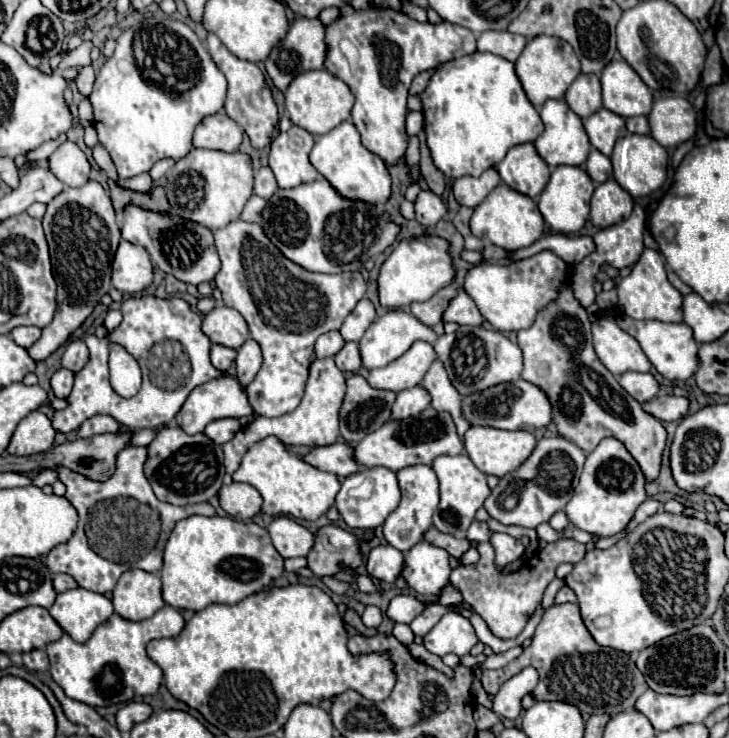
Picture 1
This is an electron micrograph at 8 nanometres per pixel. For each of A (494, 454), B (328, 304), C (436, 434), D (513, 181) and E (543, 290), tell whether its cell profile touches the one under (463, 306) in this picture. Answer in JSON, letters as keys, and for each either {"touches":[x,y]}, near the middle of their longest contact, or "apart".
{"A":"apart","B":"apart","C":"apart","D":"apart","E":{"touches":[473,302]}}

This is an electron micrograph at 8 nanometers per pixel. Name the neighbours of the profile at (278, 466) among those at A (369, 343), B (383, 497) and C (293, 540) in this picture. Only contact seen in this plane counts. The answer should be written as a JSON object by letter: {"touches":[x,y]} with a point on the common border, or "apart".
{"A":"apart","B":{"touches":[336,493]},"C":{"touches":[284,515]}}

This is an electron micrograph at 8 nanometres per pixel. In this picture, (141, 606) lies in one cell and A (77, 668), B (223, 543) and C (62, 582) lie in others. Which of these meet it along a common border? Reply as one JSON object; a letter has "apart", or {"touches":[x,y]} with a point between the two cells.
{"A":{"touches":[138,620]},"B":{"touches":[161,589]},"C":"apart"}

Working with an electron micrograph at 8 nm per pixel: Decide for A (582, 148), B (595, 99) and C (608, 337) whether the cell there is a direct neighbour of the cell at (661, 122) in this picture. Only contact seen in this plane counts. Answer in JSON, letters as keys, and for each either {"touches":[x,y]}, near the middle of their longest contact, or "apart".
{"A":"apart","B":"apart","C":"apart"}

